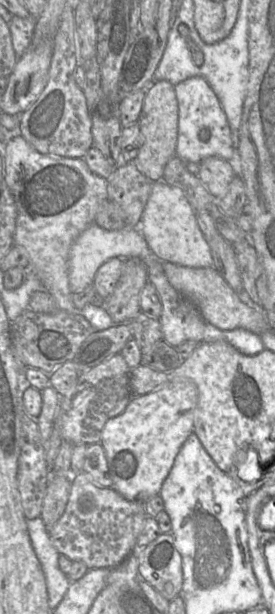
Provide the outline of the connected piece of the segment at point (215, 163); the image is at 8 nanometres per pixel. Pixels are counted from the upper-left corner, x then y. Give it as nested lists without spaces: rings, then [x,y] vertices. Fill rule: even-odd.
[[[207,157],[199,163],[198,177],[216,201],[224,197],[235,176],[229,161],[219,157]]]

